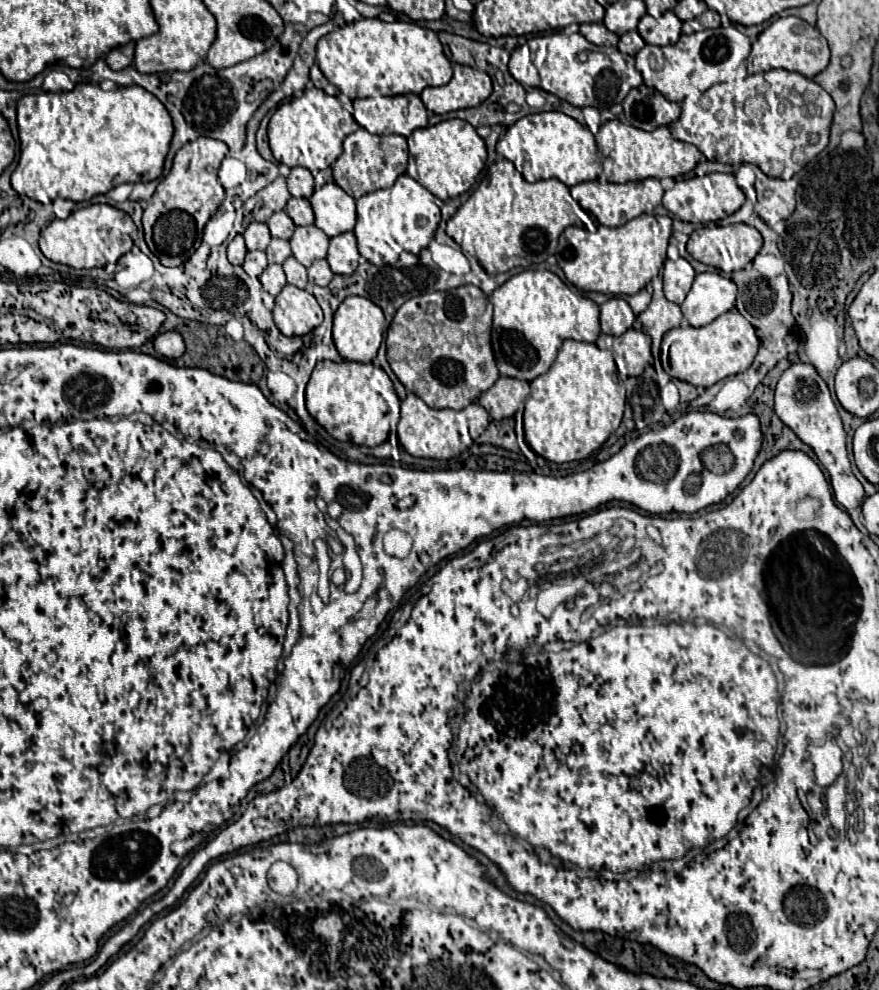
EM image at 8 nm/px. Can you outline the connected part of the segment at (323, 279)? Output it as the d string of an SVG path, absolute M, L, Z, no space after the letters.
M317 259L311 267L309 267L309 281L313 283L313 285L327 285L329 281L331 281L331 277L333 277L333 273L331 273L331 269L329 269L329 263L325 261L325 259Z

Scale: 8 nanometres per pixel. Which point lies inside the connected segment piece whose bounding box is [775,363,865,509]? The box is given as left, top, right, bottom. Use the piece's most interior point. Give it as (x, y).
(802, 400)

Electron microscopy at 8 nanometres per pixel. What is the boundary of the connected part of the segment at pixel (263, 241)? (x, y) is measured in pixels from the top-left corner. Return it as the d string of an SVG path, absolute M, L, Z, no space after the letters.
M251 223L245 233L245 243L247 243L247 249L253 251L253 249L265 249L271 241L271 235L269 235L269 227L265 223Z

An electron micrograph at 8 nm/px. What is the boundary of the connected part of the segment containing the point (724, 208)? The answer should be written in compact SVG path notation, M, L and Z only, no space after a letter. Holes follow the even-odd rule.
M720 172L711 173L702 179L699 179L699 177L679 179L663 195L663 207L671 215L675 215L677 219L689 221L689 223L709 223L709 221L722 220L727 215L735 213L743 205L743 201L745 201L745 195L743 195L743 191L737 185L735 176ZM703 186L705 189L703 189Z

